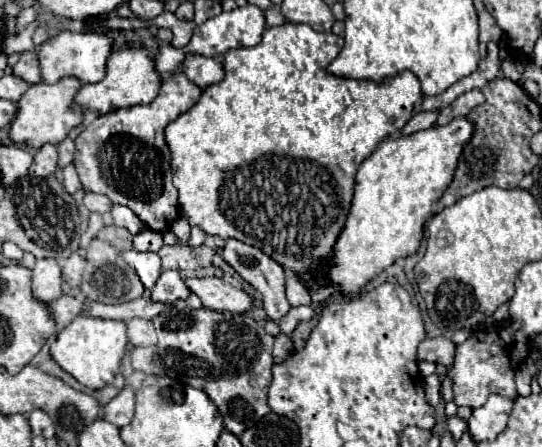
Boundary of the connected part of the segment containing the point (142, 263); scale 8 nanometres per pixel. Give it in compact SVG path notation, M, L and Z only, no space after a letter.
M127 250L123 252L123 258L129 266L133 266L143 282L145 288L151 288L159 274L161 274L161 258L155 252L135 252L135 250Z

